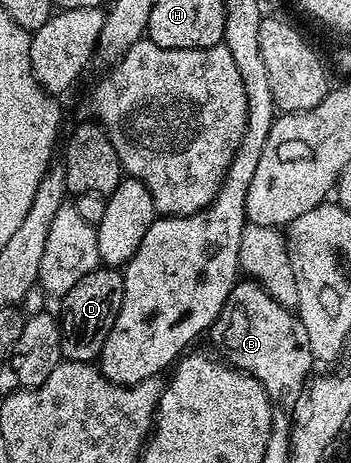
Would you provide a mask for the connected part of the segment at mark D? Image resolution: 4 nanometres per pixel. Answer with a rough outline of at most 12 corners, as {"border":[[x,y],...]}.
{"border":[[99,266],[62,296],[60,353],[90,363],[122,309],[124,277]]}

